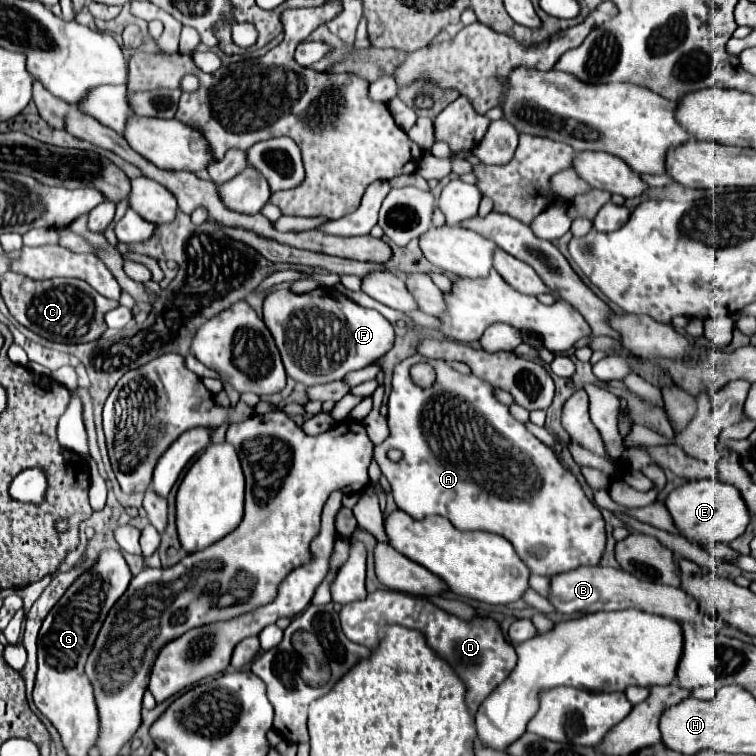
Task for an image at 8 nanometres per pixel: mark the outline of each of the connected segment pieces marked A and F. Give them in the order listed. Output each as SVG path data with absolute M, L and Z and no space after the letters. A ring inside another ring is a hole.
M414 354L394 368L388 400L388 426L390 436L374 448L374 460L392 484L396 504L412 518L420 520L438 514L448 518L458 530L486 530L500 534L514 546L516 554L532 574L552 576L600 562L606 542L600 510L586 498L580 482L558 460L554 450L530 434L526 426L508 412L508 406L494 398L490 384L472 374L458 374L444 360ZM418 362L428 362L436 370L436 384L428 390L418 388L410 378L410 368ZM392 448L402 452L400 462L388 460L386 452Z
M316 288L308 294L270 292L264 298L264 322L280 350L286 374L304 386L342 380L348 372L382 358L395 340L394 326L382 314L354 304L334 288Z

